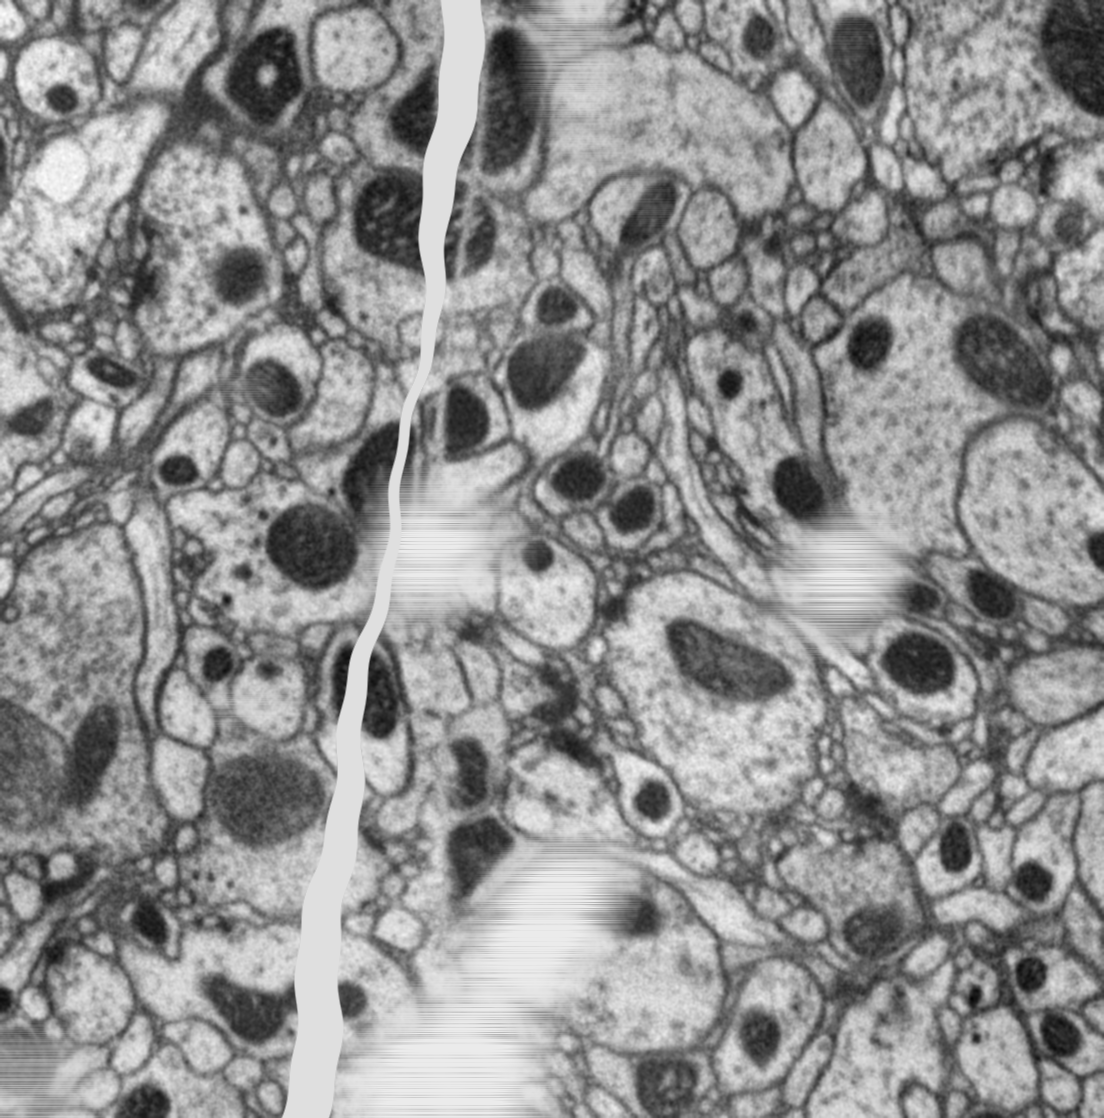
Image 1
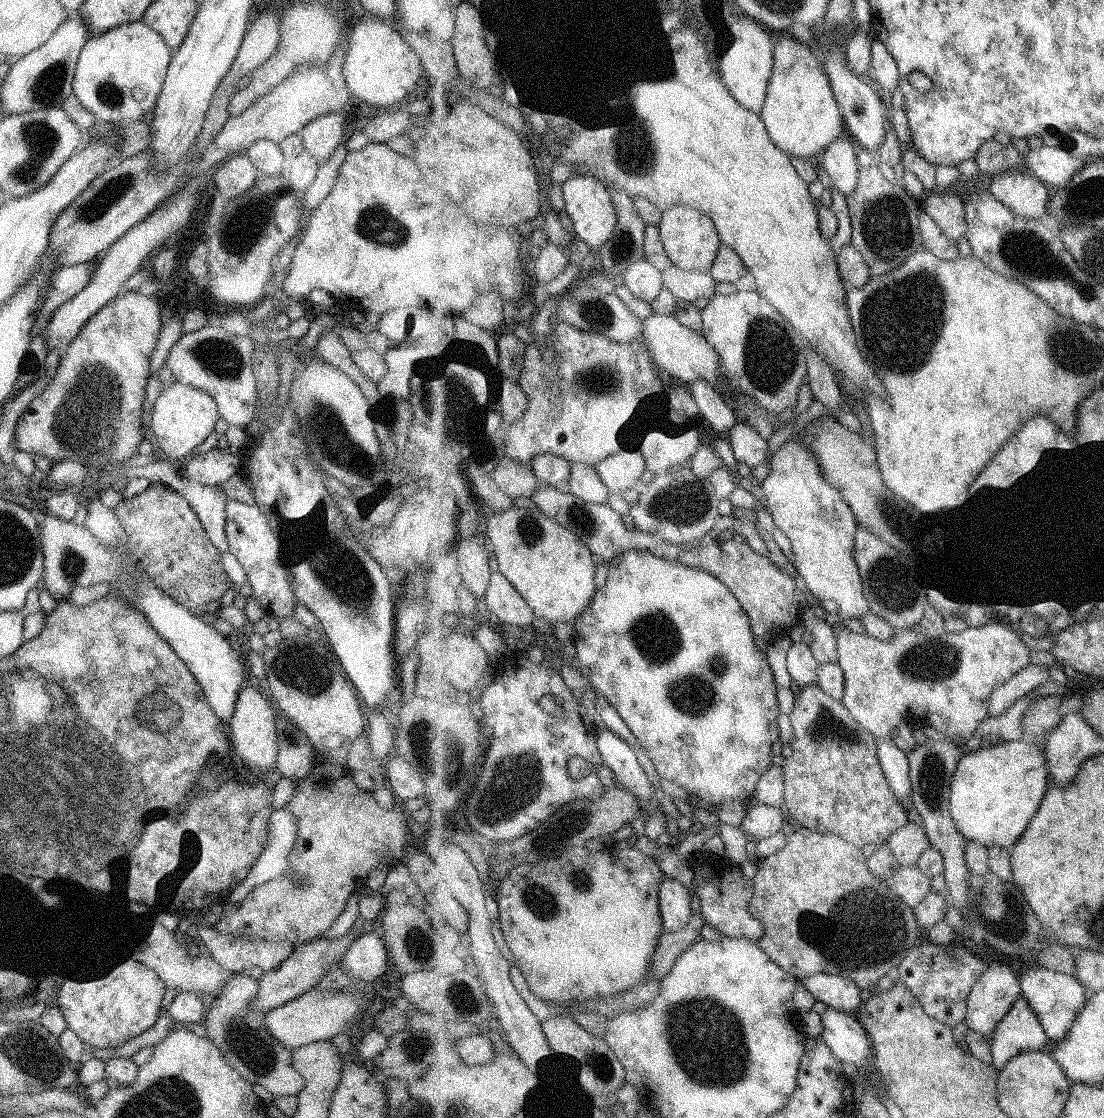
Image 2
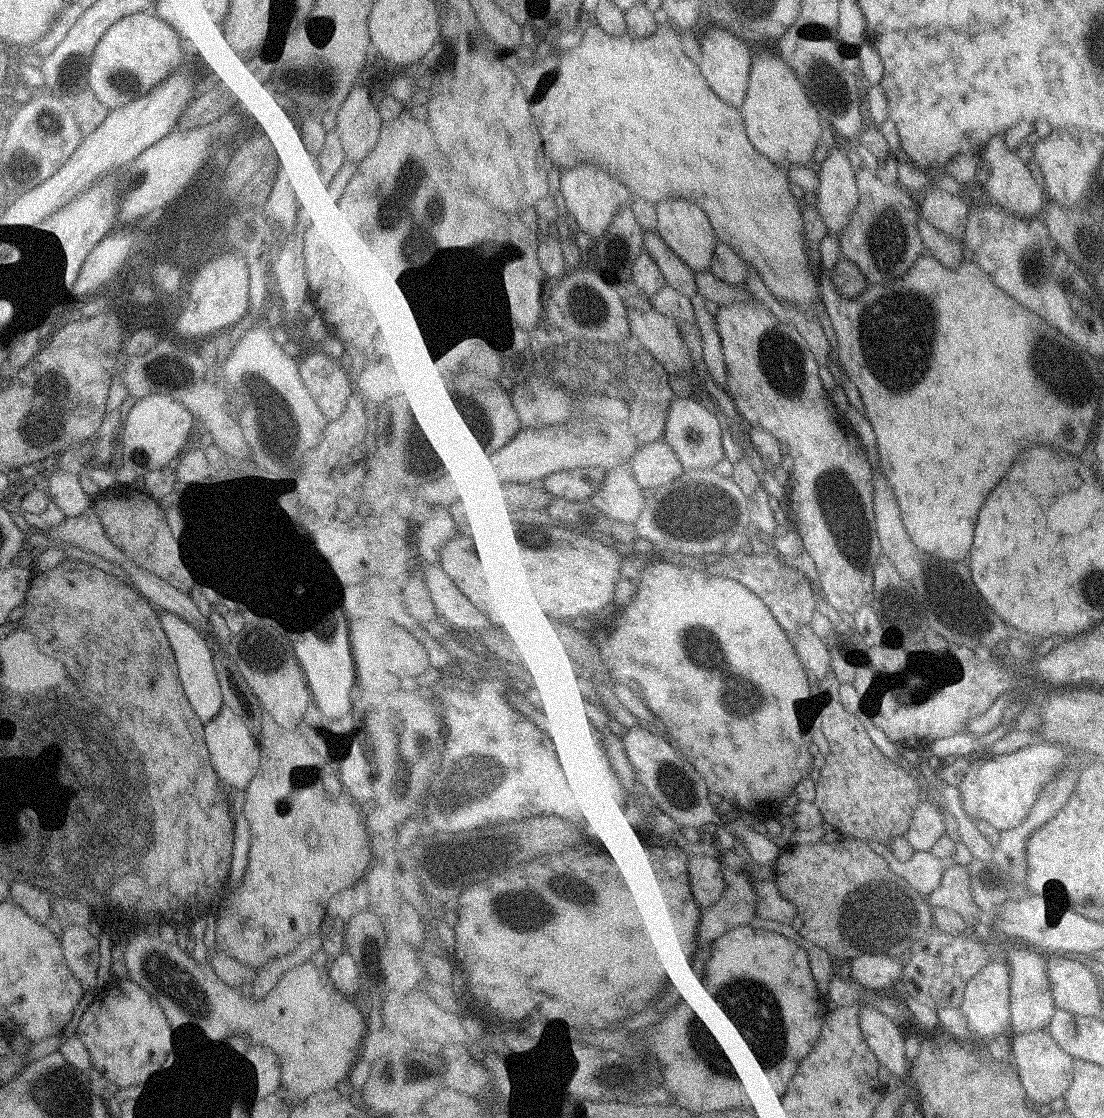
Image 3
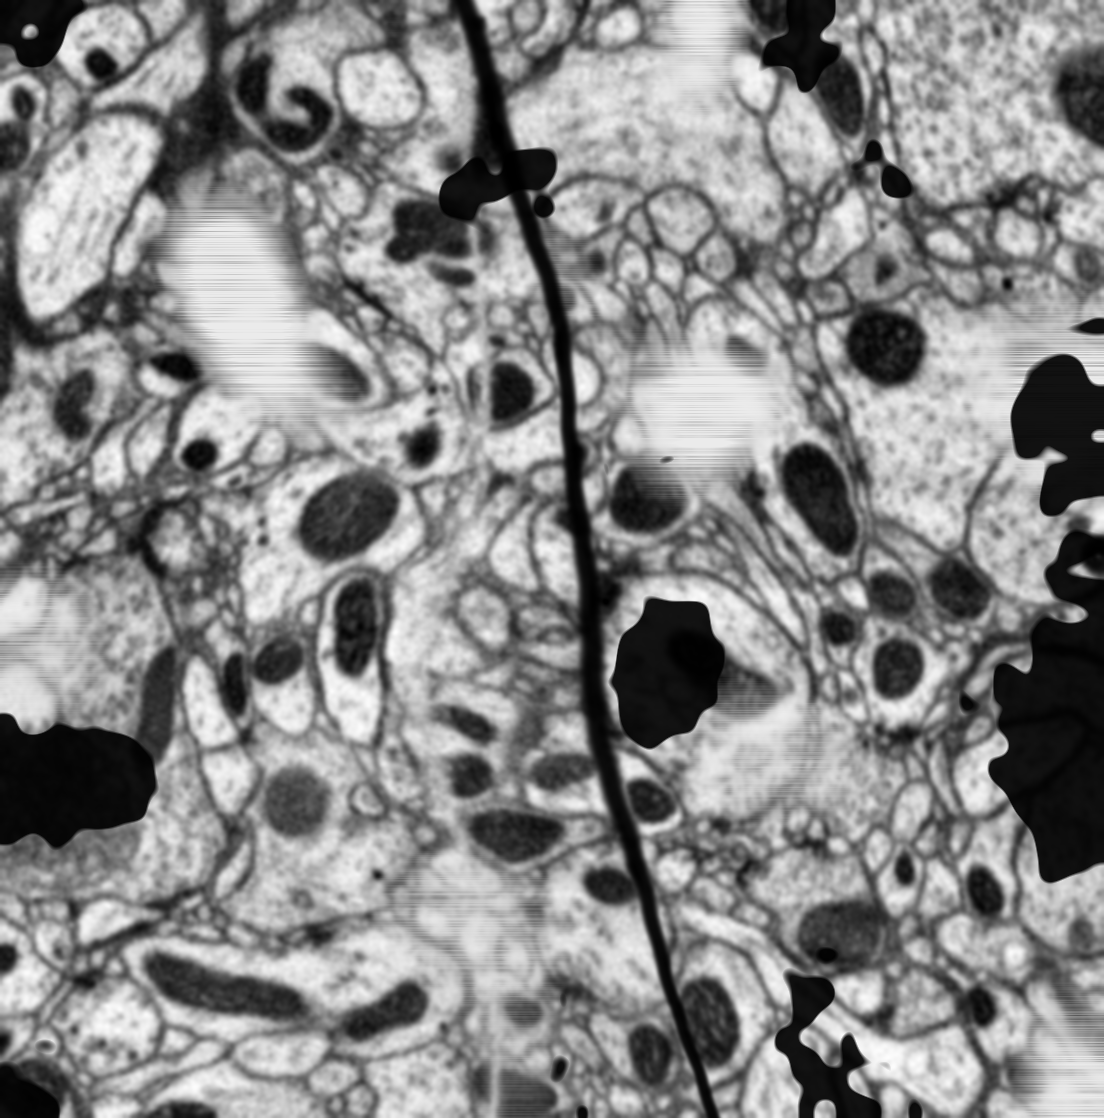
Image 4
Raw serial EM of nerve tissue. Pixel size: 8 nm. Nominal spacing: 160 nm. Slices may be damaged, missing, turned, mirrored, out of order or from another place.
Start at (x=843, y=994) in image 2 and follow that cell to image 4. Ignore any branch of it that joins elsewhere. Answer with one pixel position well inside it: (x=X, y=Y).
(x=863, y=993)

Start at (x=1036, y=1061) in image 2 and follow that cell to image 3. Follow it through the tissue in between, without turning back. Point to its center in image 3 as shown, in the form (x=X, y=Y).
(x=1046, y=1071)

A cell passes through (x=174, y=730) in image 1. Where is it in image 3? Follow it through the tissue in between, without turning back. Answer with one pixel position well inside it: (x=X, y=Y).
(x=194, y=661)

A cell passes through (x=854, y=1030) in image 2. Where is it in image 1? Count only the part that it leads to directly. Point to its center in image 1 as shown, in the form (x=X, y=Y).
(x=925, y=1113)

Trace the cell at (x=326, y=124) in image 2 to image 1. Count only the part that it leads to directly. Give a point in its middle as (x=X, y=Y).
(x=319, y=200)

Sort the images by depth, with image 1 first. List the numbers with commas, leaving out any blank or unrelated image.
1, 4, 3, 2

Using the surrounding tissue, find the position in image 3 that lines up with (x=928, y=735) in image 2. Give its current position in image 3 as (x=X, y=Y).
(x=935, y=747)

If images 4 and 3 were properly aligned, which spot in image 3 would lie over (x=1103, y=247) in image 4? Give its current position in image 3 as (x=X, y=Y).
(x=1095, y=204)

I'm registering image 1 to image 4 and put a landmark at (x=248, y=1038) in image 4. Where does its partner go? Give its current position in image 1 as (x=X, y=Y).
(x=191, y=1019)

